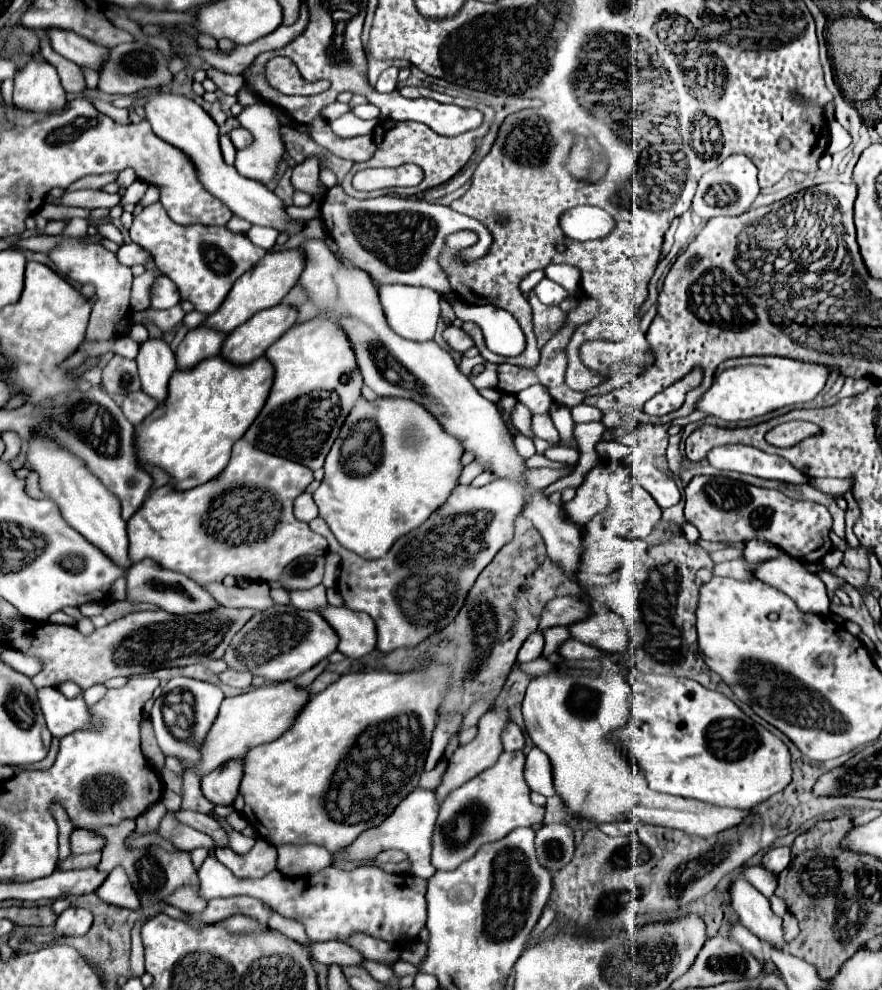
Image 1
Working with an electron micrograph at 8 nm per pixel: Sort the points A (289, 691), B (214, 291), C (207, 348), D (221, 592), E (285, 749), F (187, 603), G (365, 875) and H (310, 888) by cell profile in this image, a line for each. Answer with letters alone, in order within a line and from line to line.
A
B
C
D
E
F
G H

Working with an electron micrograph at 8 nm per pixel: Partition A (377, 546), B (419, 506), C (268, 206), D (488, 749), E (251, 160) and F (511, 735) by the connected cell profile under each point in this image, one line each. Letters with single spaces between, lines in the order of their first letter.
A B
C
D
E
F

